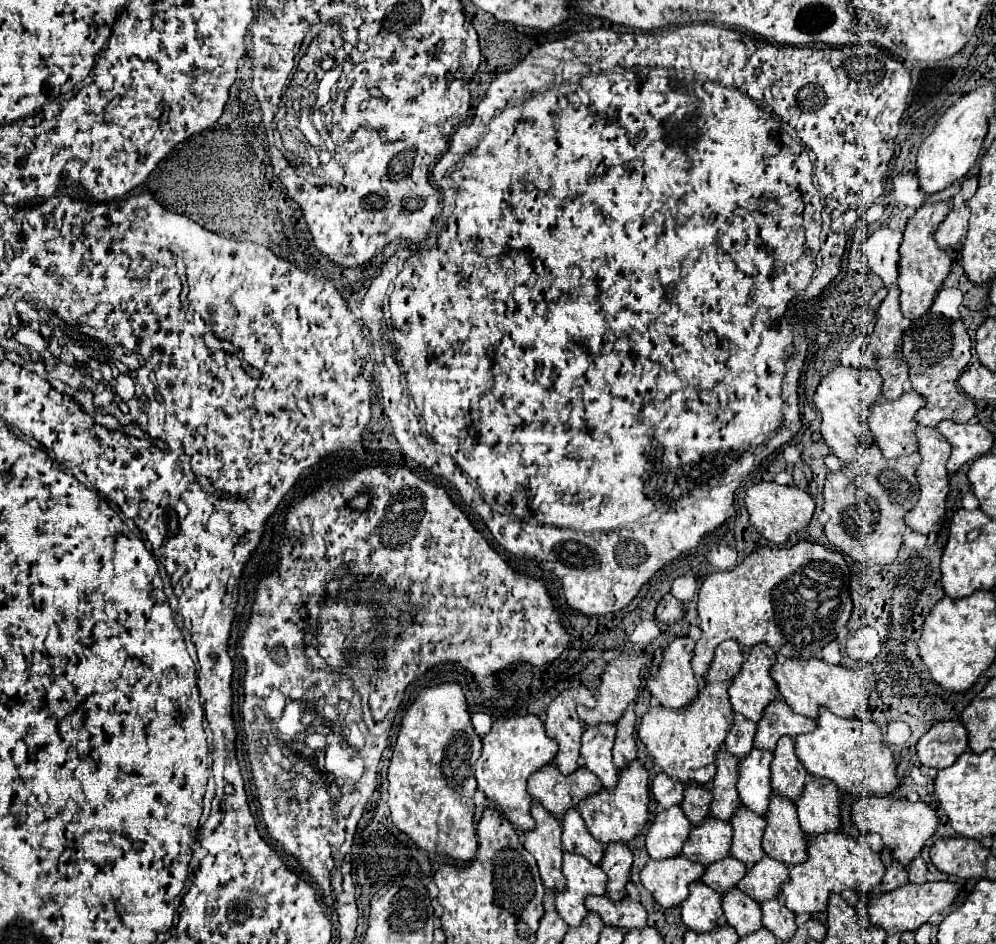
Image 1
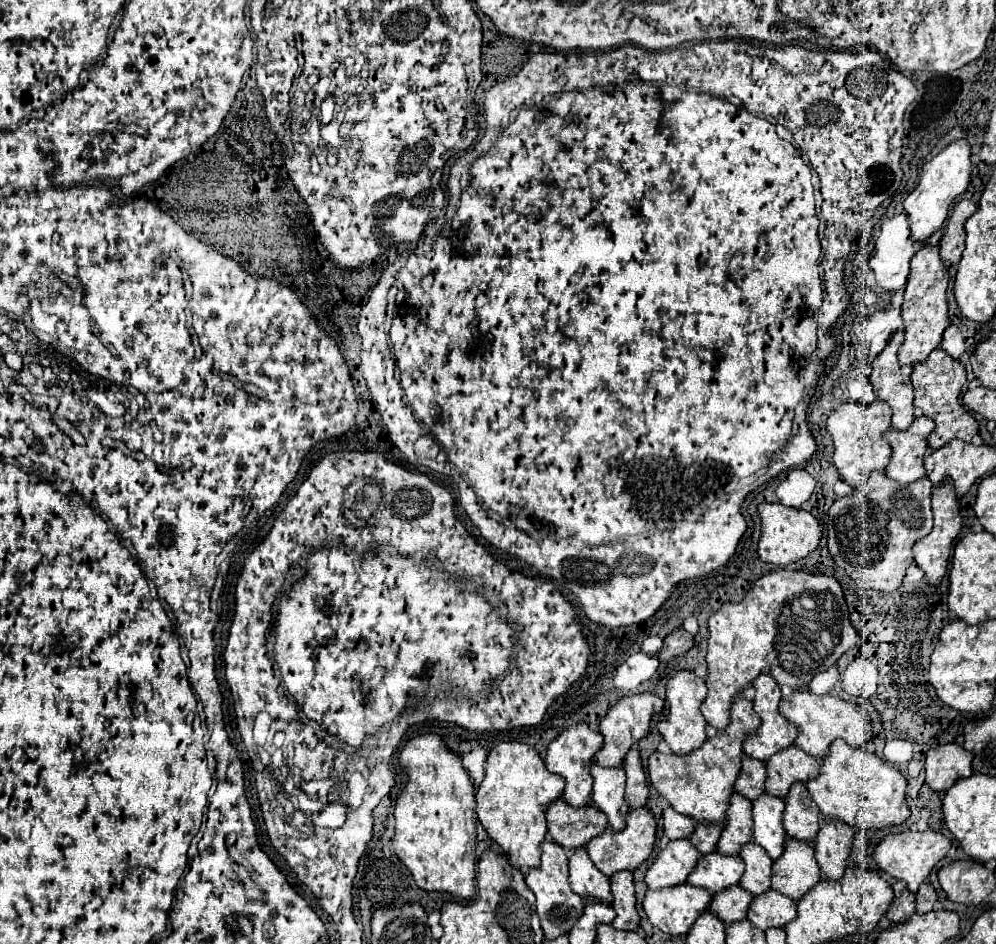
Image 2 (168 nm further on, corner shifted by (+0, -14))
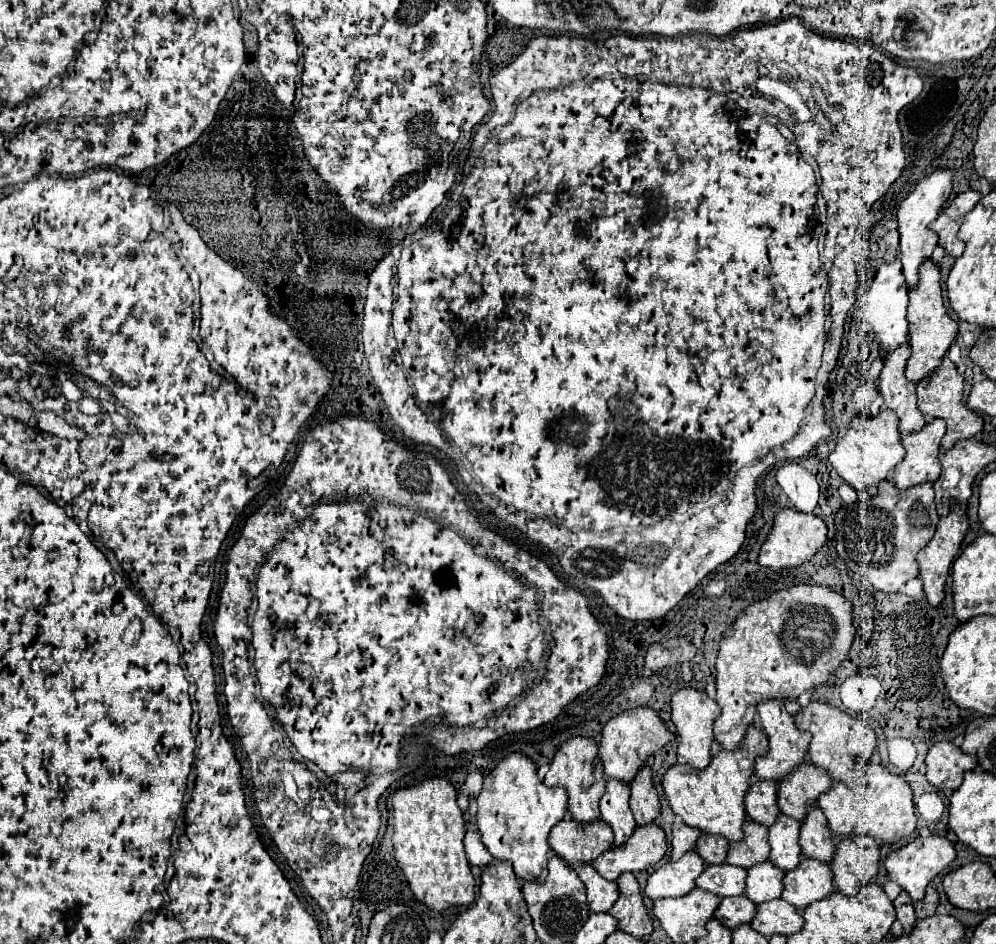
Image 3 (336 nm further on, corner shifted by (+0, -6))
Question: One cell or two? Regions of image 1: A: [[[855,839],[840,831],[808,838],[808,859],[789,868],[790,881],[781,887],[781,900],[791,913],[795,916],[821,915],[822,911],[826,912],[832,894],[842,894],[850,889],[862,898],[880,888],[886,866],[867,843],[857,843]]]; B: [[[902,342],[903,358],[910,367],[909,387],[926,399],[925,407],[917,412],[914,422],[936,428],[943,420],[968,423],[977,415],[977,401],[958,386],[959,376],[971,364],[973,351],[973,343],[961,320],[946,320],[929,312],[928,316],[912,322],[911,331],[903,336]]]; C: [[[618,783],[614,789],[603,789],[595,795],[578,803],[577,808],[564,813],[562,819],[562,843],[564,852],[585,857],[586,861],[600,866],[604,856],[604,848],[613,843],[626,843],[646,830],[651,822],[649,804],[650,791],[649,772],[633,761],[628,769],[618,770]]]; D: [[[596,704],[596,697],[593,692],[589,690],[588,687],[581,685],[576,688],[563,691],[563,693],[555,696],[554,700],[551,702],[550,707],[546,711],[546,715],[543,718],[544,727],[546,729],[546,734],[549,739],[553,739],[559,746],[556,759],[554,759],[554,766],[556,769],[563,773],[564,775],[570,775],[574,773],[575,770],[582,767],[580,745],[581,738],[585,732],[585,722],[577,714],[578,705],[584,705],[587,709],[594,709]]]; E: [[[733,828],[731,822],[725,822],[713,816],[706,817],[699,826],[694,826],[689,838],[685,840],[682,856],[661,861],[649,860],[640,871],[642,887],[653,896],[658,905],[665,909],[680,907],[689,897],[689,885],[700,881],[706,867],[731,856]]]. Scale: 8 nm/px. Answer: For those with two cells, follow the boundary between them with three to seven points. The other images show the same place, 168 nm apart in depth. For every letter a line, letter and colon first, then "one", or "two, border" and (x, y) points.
A: one
B: one
C: two, border (577, 808), (588, 832), (604, 847)
D: one
E: two, border (682, 856), (701, 864), (705, 868)

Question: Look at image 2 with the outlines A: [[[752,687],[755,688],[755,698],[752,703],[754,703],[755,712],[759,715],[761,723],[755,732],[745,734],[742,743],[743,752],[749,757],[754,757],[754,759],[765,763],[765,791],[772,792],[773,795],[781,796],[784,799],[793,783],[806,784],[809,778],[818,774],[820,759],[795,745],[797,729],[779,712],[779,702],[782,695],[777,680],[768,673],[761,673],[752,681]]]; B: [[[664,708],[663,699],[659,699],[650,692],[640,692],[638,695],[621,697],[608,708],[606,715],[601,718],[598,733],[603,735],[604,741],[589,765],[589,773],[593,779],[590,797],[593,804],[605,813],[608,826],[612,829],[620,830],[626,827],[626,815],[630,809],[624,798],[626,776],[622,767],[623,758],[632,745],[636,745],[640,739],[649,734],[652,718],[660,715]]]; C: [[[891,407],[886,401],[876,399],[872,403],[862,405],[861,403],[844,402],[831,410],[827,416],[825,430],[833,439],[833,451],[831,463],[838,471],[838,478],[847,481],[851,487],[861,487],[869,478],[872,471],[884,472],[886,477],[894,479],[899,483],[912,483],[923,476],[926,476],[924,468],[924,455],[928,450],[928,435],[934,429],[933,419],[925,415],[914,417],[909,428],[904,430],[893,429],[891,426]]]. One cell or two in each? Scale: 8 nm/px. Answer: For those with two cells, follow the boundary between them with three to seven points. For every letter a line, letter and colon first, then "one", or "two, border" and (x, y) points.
A: two, border (793, 742), (771, 754), (764, 762)
B: two, border (593, 760), (603, 765), (621, 766)
C: two, border (891, 428), (882, 435), (882, 438), (891, 450), (888, 462), (883, 468), (884, 471)

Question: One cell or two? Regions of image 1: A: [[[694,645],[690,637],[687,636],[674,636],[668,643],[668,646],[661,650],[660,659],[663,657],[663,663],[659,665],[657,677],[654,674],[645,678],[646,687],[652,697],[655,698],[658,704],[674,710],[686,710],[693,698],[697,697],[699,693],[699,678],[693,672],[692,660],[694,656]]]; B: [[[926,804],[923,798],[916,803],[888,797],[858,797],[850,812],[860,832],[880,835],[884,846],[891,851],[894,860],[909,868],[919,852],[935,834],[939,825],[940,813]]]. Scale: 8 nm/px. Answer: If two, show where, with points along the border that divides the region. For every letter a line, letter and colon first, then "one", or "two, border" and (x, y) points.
A: one
B: one

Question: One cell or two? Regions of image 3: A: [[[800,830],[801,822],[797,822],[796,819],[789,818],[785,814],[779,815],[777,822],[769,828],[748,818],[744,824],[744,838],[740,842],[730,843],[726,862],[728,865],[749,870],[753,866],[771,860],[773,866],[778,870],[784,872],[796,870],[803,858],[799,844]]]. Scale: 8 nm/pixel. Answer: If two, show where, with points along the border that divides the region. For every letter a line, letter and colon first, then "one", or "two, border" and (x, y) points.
A: two, border (768, 828), (767, 840), (770, 847), (770, 859)

